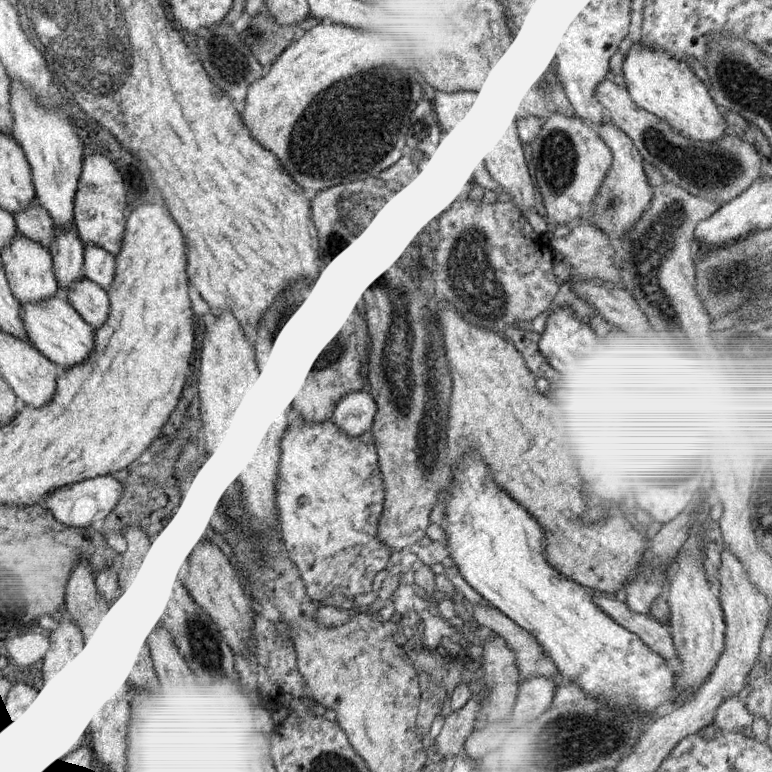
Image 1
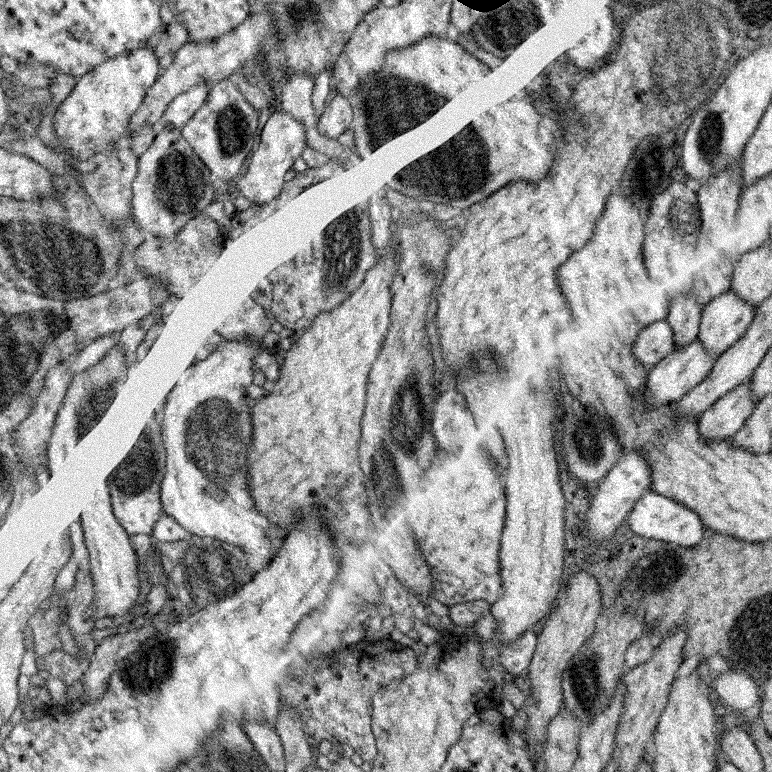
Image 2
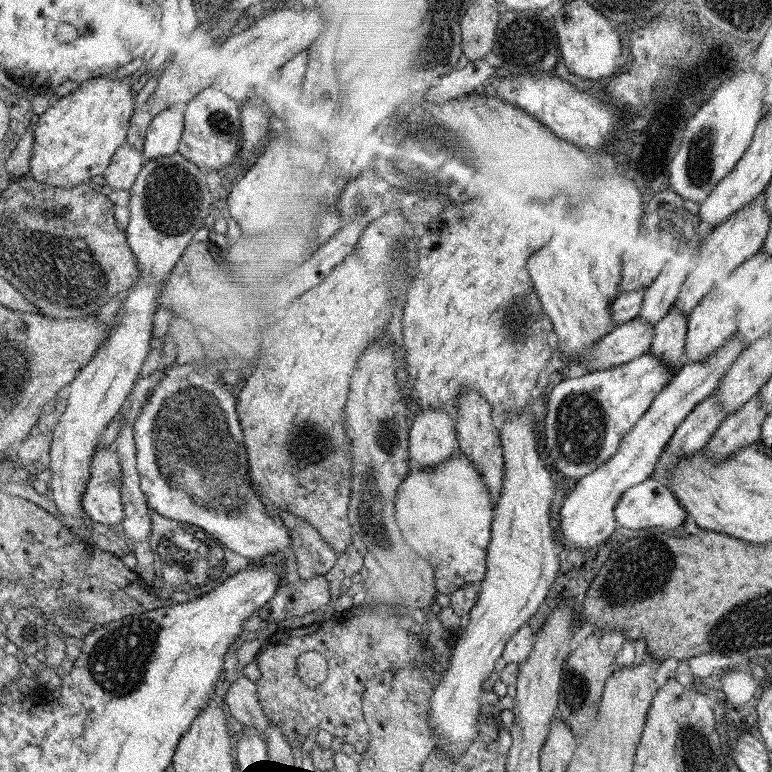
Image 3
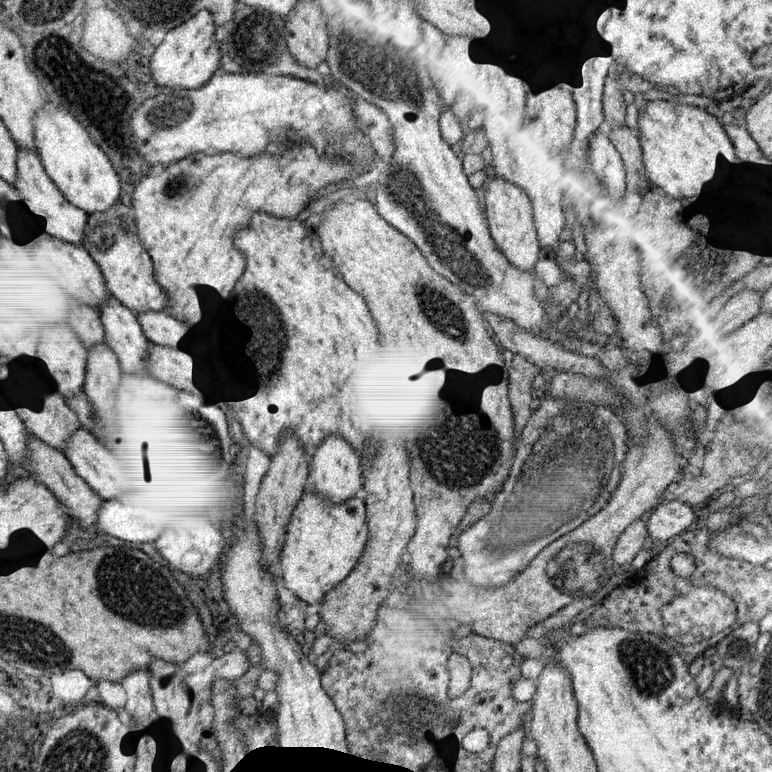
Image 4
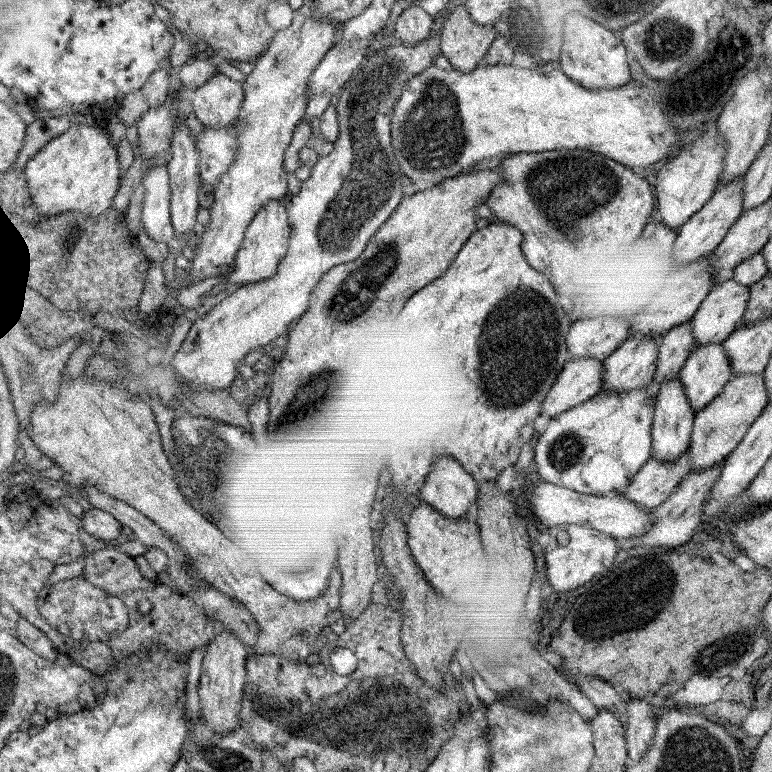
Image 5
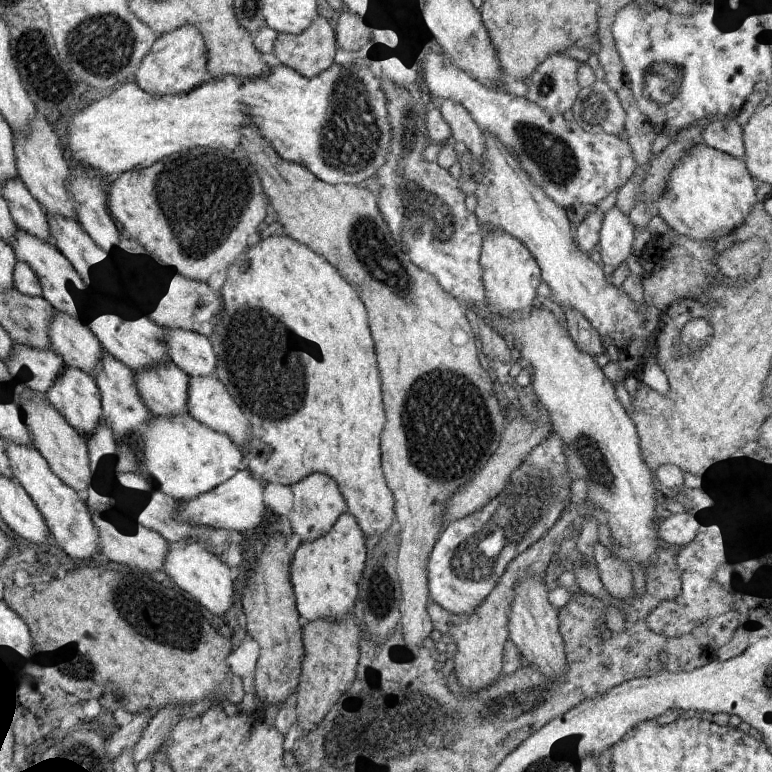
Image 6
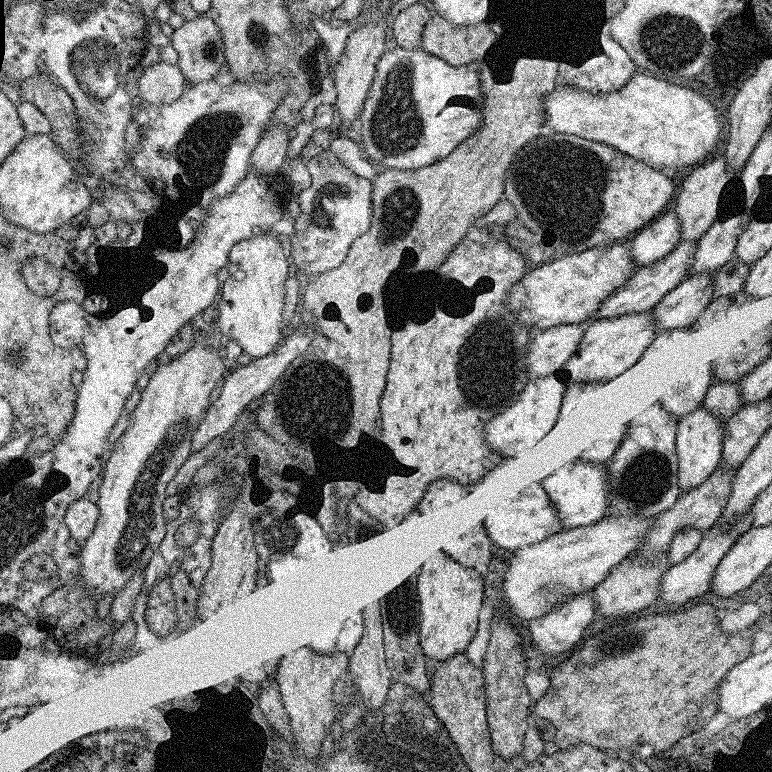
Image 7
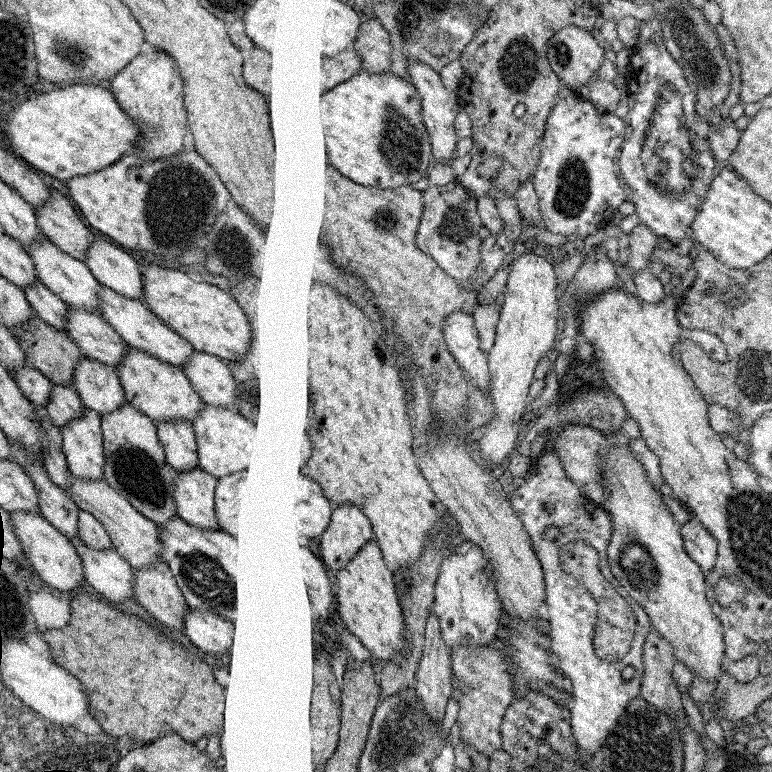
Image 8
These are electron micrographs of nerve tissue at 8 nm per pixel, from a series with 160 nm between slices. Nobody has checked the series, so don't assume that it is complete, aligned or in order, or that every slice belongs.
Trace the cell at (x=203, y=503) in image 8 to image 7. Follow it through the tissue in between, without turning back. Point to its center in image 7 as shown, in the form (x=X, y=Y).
(x=577, y=492)

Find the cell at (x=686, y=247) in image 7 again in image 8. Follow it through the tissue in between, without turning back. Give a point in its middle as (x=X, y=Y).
(x=141, y=328)

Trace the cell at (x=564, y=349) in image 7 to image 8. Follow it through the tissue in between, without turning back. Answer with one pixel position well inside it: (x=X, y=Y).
(x=214, y=381)

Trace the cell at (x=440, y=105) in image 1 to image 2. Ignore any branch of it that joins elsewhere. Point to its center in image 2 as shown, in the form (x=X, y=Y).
(x=281, y=142)

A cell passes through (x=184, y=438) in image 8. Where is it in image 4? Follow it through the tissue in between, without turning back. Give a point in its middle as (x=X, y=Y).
(x=123, y=331)

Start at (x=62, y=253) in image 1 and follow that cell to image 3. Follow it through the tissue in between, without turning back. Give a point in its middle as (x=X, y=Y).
(x=668, y=345)

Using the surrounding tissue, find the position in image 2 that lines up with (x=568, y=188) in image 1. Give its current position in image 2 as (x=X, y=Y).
(x=218, y=161)

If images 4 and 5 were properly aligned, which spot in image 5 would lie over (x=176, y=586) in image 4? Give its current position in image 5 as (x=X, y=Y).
(x=600, y=581)

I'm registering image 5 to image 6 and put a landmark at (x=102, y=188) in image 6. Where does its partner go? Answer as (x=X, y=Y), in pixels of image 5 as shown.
(x=669, y=188)

